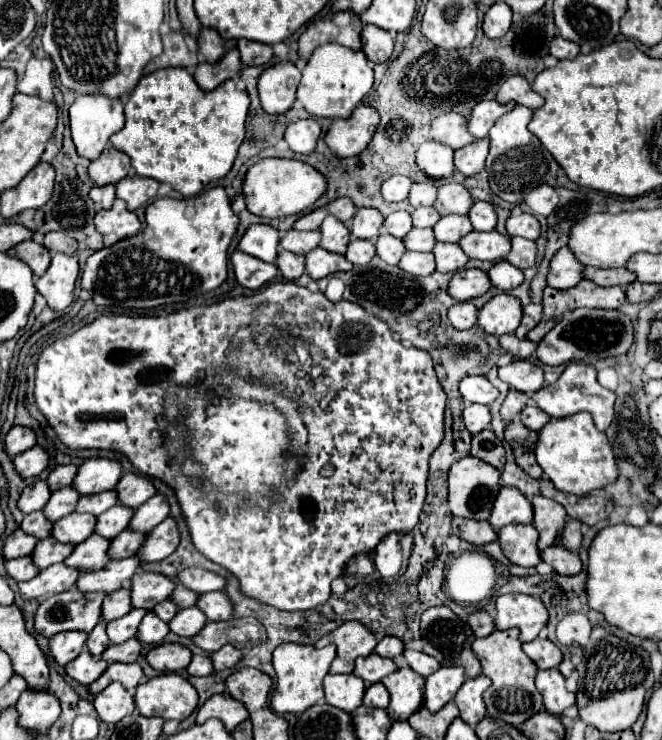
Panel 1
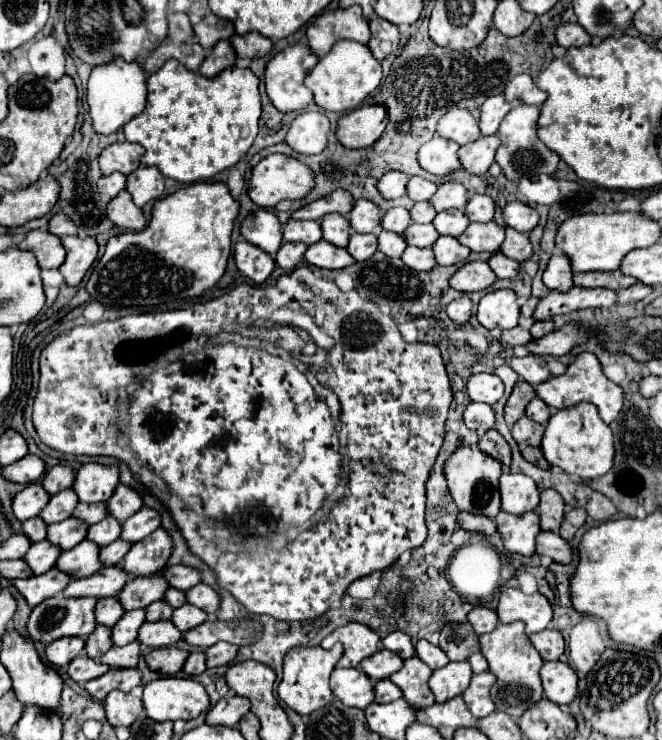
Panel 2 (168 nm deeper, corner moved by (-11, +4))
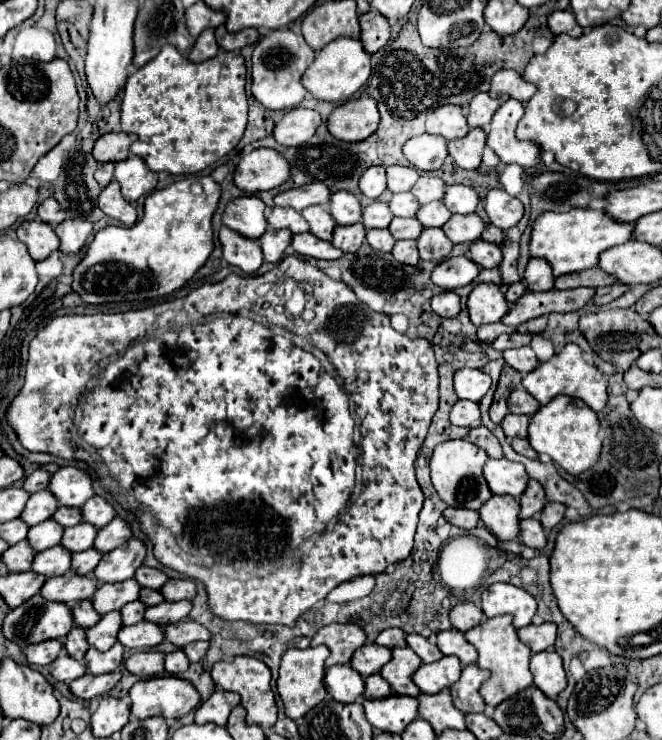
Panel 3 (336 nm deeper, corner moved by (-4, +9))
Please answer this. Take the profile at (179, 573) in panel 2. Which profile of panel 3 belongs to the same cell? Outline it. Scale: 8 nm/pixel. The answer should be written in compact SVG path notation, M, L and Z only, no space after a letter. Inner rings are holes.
M138 567L136 573L134 573L134 579L140 583L140 587L150 587L150 589L160 589L162 583L168 579L162 571L158 569L152 569L152 567Z

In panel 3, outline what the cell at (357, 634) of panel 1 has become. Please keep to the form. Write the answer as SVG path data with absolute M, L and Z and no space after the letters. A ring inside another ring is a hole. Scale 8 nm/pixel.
M332 623L326 625L322 629L316 631L316 635L312 637L310 645L326 645L330 649L330 657L326 659L326 667L338 665L338 663L350 663L350 657L356 649L360 649L366 641L364 631L354 625L340 625L340 623Z

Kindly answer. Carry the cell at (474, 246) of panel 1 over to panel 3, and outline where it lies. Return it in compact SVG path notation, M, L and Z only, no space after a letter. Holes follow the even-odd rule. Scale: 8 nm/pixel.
M468 213L468 215L452 215L444 223L442 231L452 243L474 243L476 239L480 239L484 227L486 223L476 213Z

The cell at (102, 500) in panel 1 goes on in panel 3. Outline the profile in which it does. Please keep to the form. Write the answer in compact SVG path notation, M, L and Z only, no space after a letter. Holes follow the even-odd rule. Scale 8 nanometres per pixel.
M58 507L56 513L52 515L52 519L62 527L74 527L80 523L80 511L72 509L72 507Z

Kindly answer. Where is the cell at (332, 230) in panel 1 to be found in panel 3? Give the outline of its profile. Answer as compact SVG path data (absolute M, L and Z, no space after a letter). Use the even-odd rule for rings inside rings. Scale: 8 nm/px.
M324 205L306 207L302 211L302 215L308 221L312 235L316 235L318 239L324 239L324 241L330 241L332 239L330 235L332 235L332 231L336 227L336 221L332 219L332 215L328 215L328 209Z

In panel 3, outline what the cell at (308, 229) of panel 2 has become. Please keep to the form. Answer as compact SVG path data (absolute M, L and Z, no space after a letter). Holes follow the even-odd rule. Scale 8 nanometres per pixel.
M272 207L268 215L268 225L272 229L290 229L292 233L308 231L308 223L302 217L302 213L290 209L290 207Z

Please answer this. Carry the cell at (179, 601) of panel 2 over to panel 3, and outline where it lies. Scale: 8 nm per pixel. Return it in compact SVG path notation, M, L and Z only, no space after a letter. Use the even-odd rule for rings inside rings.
M140 589L140 601L144 603L144 605L158 605L160 601L164 601L162 599L162 595L160 595L160 591L152 591L152 589Z

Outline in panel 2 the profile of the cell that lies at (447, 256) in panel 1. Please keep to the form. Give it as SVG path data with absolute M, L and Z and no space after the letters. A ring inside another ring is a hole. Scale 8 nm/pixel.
M439 236L439 240L433 246L433 252L435 252L435 260L439 266L463 264L467 262L467 256L471 254L471 250L453 236Z

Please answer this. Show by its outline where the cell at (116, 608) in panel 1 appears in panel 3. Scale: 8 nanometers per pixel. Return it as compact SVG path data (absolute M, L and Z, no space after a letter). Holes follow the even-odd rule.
M80 601L80 603L74 603L70 607L72 611L72 619L78 627L82 629L90 629L92 625L96 625L100 621L100 615L96 615L96 611L92 611L92 601Z

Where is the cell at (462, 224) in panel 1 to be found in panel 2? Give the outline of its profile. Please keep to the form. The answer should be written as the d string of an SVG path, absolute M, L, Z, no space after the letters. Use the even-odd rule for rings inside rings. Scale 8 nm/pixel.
M447 210L437 214L437 218L433 220L433 226L437 228L439 234L447 234L447 236L461 236L461 232L467 230L469 226L469 218L465 214L465 210Z

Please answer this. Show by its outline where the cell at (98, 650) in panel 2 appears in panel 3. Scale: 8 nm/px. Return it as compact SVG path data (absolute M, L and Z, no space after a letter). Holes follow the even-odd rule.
M72 627L72 631L70 631L70 633L66 635L66 639L64 639L64 651L66 651L72 659L76 659L76 661L82 661L84 653L88 651L88 643L86 643L84 635L86 635L84 629Z

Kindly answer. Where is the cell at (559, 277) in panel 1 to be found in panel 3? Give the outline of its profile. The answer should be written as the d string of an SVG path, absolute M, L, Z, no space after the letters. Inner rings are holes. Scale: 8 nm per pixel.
M530 259L524 271L524 281L532 291L550 291L554 287L554 275L544 259Z

